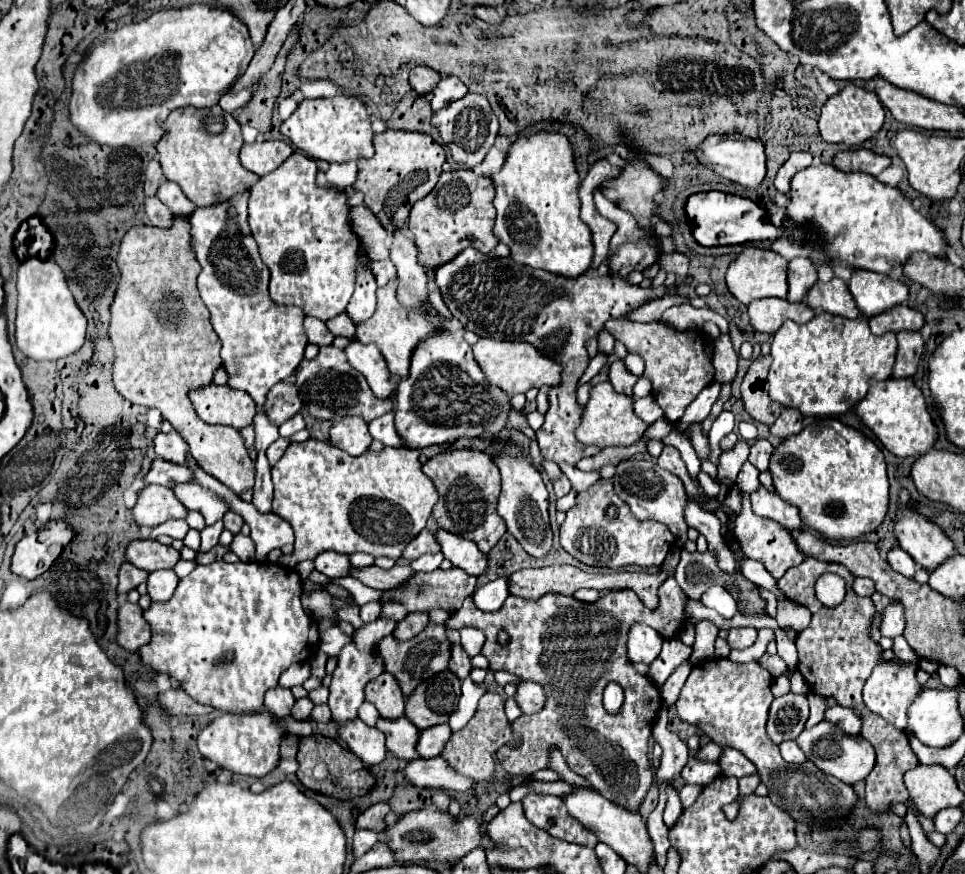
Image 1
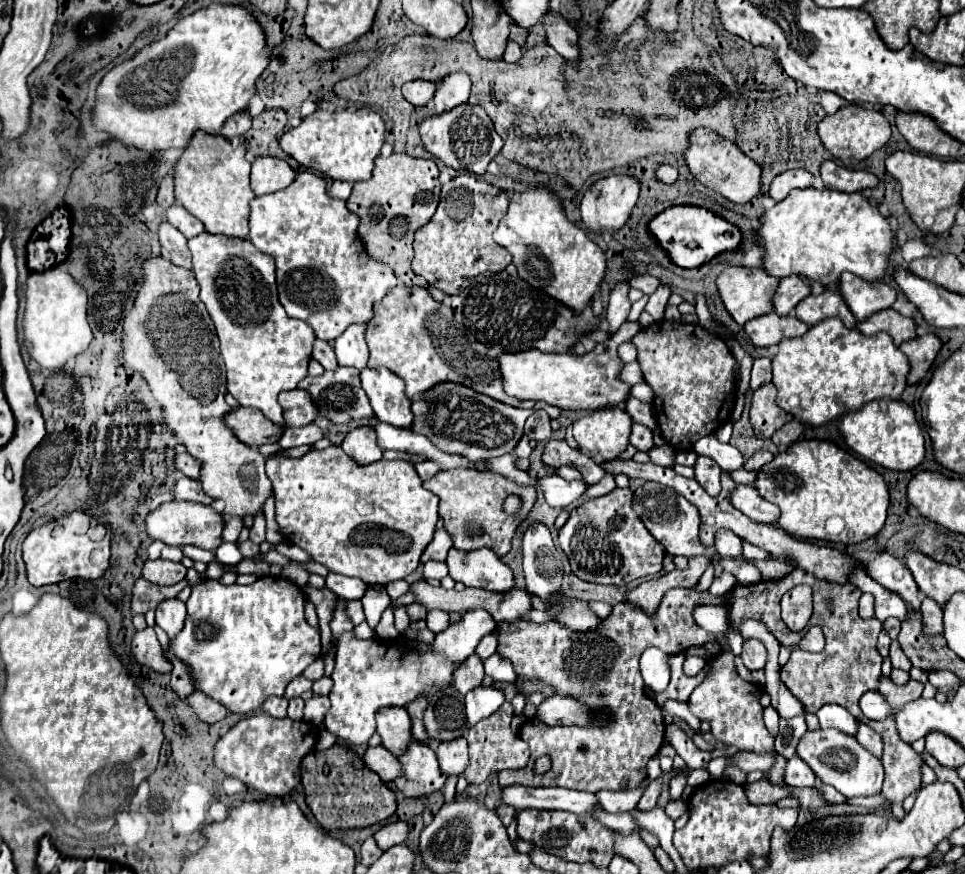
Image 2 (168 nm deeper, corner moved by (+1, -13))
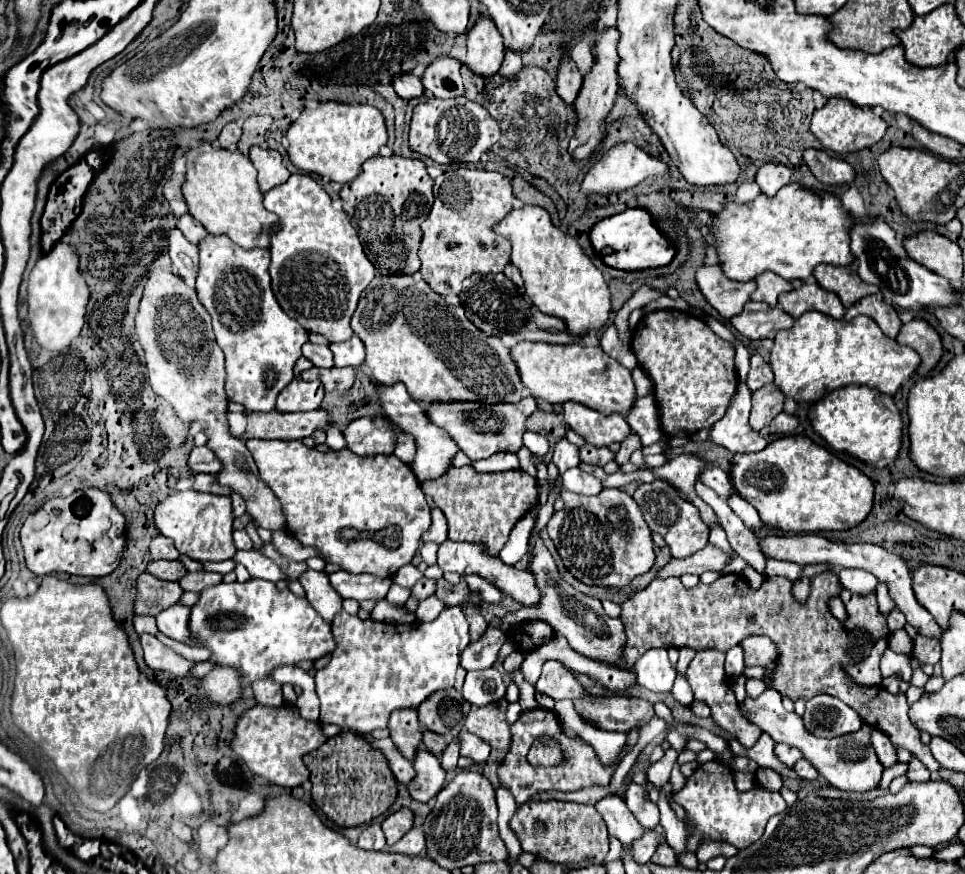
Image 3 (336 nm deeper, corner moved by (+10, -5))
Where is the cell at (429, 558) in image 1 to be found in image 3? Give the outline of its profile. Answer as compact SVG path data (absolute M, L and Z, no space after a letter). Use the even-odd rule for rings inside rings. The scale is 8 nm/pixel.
M426 542L420 548L420 554L422 560L428 565L434 565L437 563L437 551L438 545L434 542Z

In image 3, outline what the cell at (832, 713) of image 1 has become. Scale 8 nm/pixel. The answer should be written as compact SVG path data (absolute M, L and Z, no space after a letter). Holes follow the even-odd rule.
M872 729L870 731L870 743L876 751L876 757L878 761L884 765L884 767L892 767L898 759L896 759L896 751L892 749L892 743L888 741L888 737L884 733L880 733L878 729Z

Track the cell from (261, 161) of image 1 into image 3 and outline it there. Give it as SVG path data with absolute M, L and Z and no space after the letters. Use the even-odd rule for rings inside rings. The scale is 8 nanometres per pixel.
M252 147L250 149L250 161L258 171L258 185L260 185L262 193L284 183L290 177L290 171L284 167L278 151Z

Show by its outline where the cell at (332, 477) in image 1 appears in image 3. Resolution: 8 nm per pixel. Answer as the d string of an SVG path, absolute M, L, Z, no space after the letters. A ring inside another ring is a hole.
M250 439L246 441L248 449L252 451L254 455L254 461L260 469L260 475L264 479L264 483L274 491L276 499L280 501L282 505L282 515L286 519L286 531L296 537L302 545L306 547L316 547L318 553L328 561L328 563L336 563L340 565L344 571L348 573L368 573L368 575L376 575L376 577L394 577L396 571L404 565L408 565L420 545L420 537L424 531L428 531L428 525L430 525L430 507L424 499L424 493L420 489L420 483L416 481L410 465L402 463L396 455L376 455L376 457L360 457L356 453L352 453L350 449L340 449L340 451L326 451L326 453L320 453L316 449L310 449L306 445L302 445L300 441L260 441L260 439Z

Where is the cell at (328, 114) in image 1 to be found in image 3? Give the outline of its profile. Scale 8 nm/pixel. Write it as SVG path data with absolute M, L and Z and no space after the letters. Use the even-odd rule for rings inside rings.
M326 101L320 103L316 109L304 109L300 117L290 125L286 139L290 161L298 169L328 177L330 181L348 183L356 179L366 159L378 155L378 149L388 141L388 135L384 117L376 107L368 103L348 105Z

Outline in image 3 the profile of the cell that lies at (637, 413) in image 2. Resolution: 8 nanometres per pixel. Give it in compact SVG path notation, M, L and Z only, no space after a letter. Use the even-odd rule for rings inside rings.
M652 393L642 399L636 399L632 409L628 411L626 421L632 431L638 433L642 445L652 445L662 437L662 429L658 429L658 409Z

